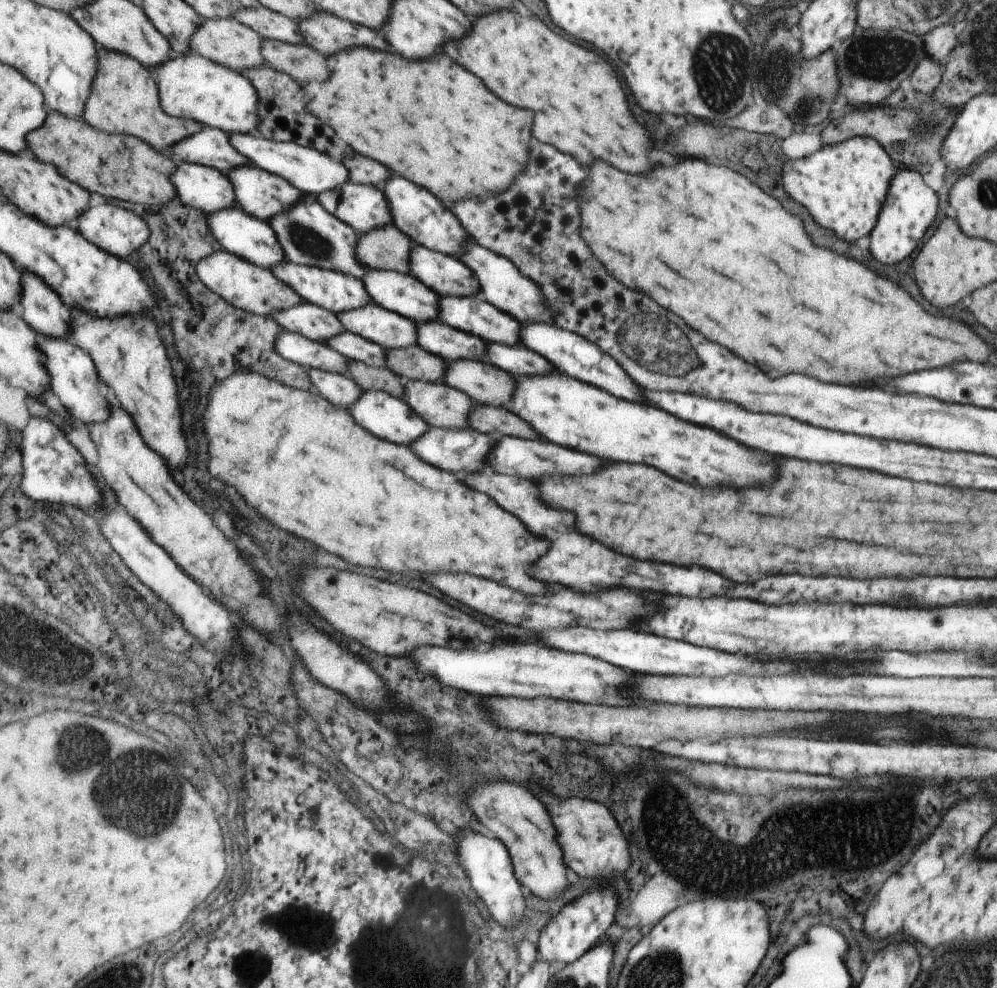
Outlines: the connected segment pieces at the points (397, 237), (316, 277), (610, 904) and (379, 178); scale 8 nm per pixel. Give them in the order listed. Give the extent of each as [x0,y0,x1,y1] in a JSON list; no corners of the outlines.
[[358,224,413,273],[273,260,373,314],[537,888,618,964],[343,154,390,191]]

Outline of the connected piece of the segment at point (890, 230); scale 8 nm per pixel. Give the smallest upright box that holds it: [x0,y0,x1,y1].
[870,169,938,264]

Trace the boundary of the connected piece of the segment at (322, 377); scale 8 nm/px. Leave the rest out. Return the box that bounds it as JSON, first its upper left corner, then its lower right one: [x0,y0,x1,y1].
[310,369,364,409]

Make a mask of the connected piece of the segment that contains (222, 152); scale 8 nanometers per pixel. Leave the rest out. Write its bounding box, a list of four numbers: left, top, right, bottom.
[170,125,254,174]

